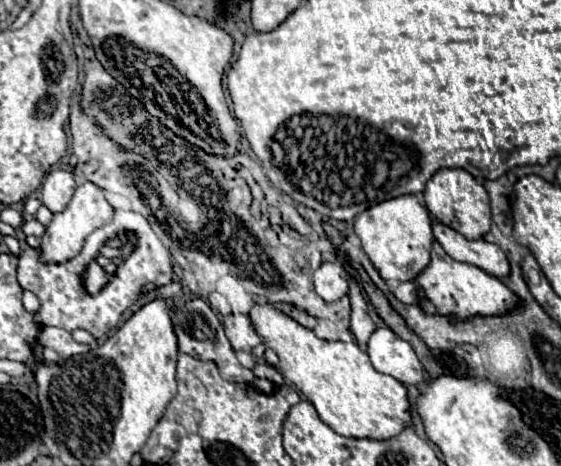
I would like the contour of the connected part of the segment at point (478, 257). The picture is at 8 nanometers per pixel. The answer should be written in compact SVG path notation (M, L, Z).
M434 223L432 229L434 229L436 241L452 259L476 265L498 279L504 279L506 275L510 275L510 263L506 259L506 253L498 245L488 243L484 239L468 241L464 235L460 235L458 231L442 223Z

